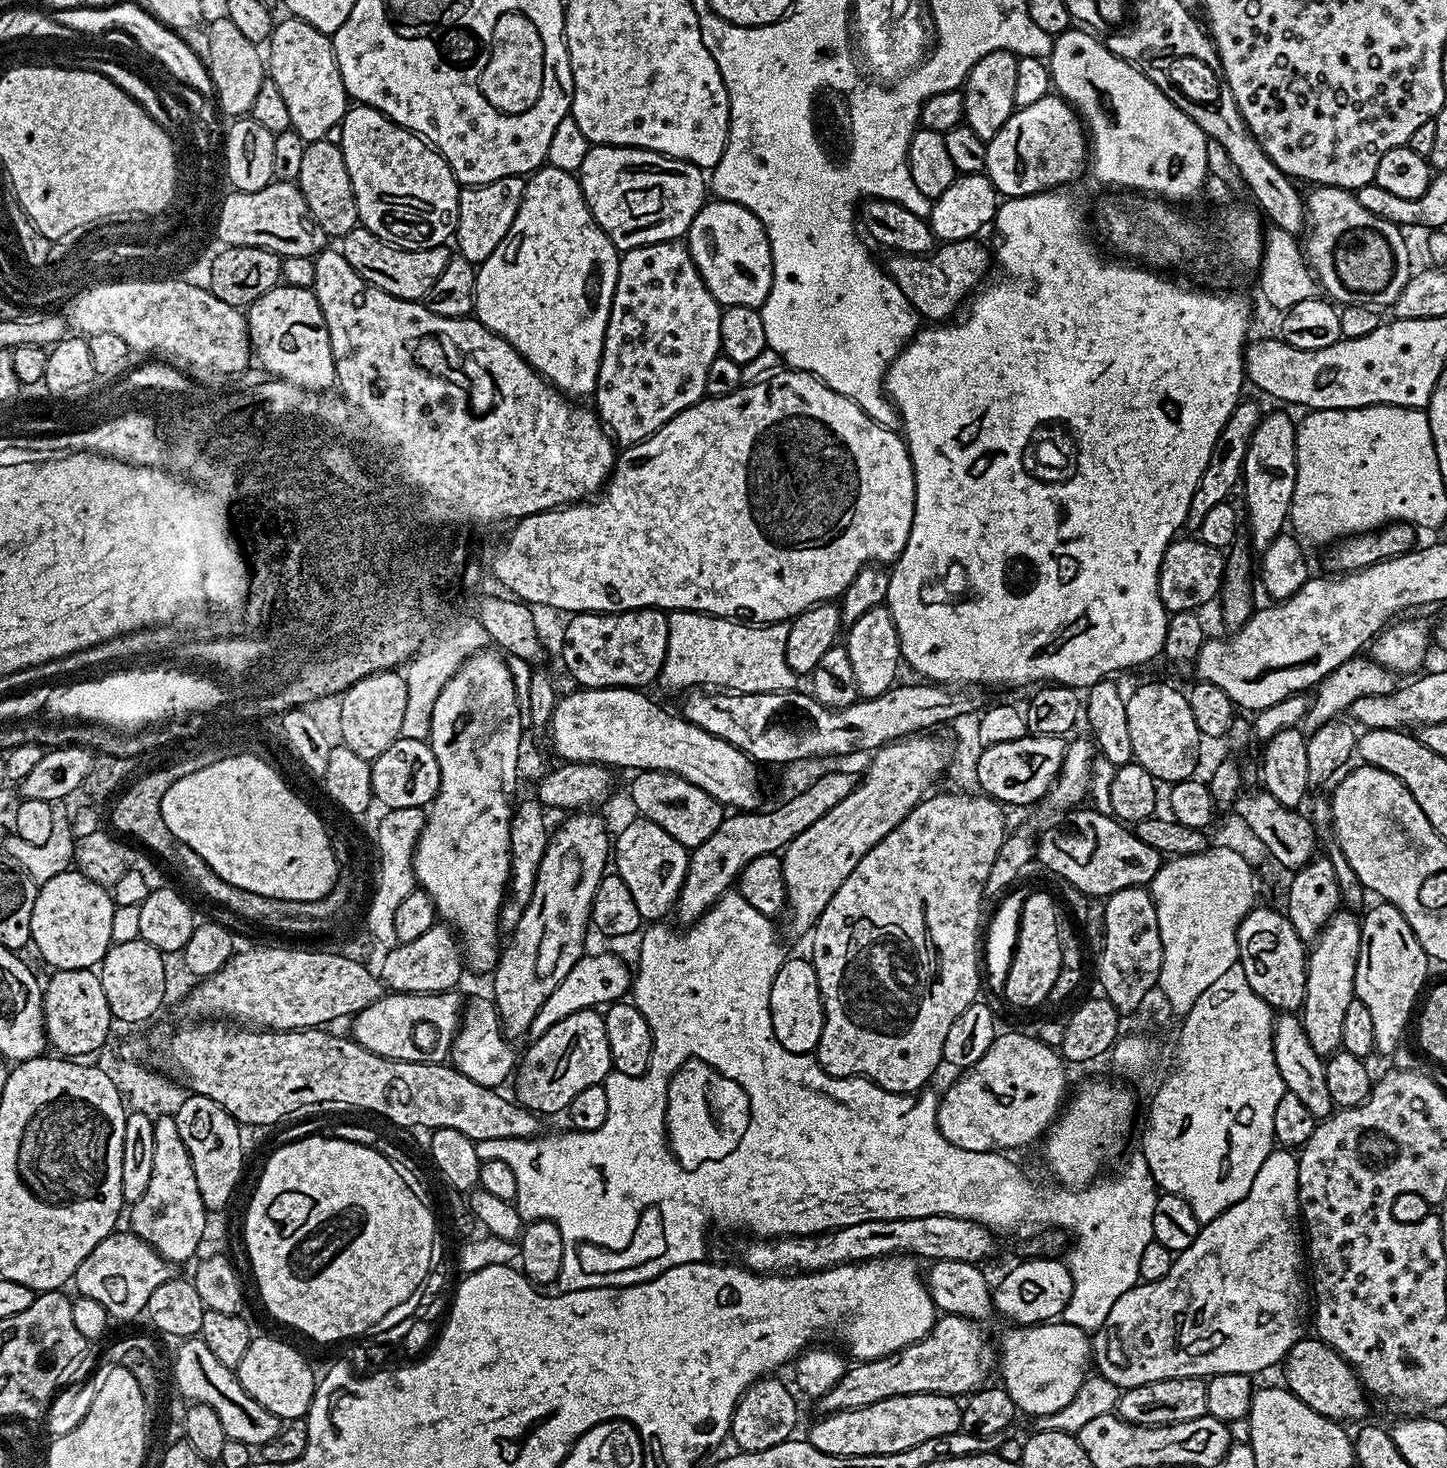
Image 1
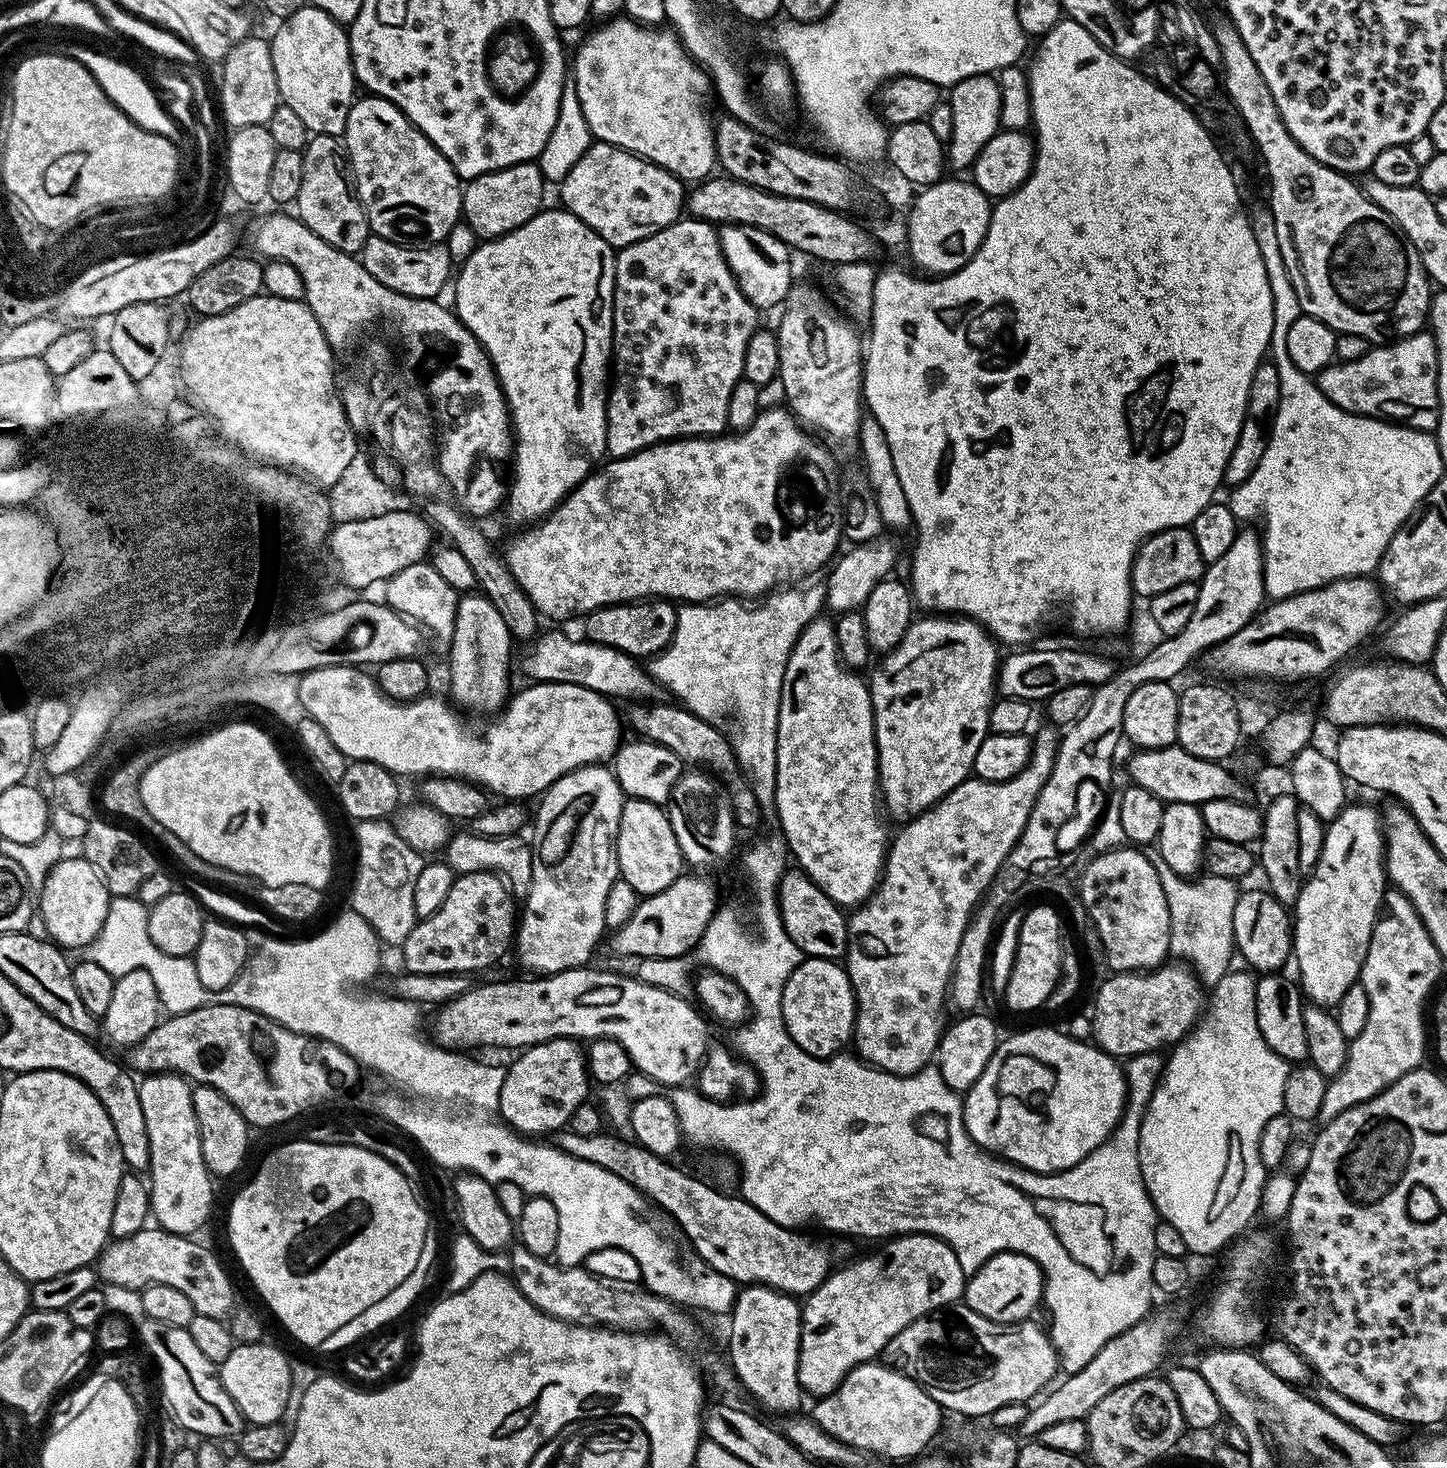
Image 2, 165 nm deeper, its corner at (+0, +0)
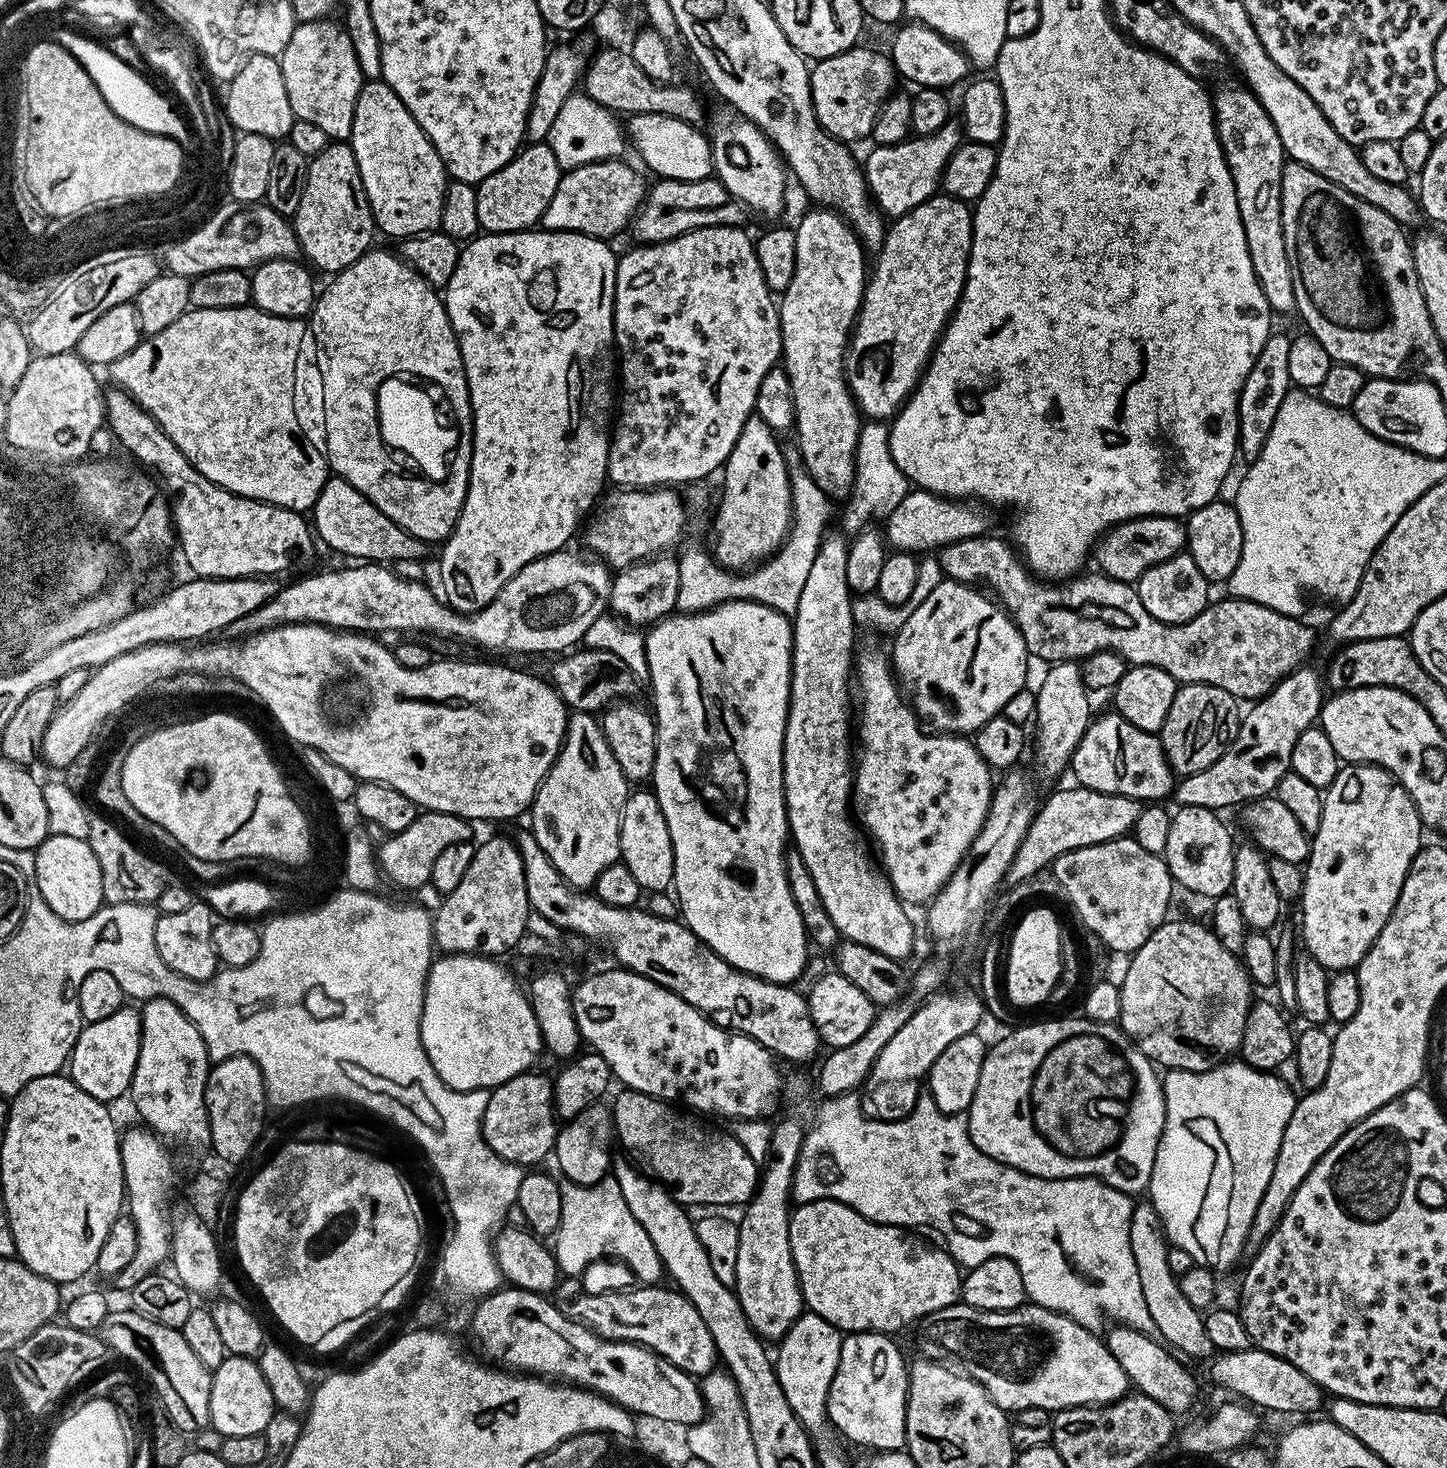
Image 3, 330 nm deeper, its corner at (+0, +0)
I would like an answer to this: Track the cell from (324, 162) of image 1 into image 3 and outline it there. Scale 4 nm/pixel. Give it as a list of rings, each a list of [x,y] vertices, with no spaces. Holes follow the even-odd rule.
[[[330,142],[326,150],[322,150],[322,154],[309,159],[306,190],[302,190],[302,203],[298,205],[294,227],[303,259],[313,269],[321,268],[322,271],[328,272],[327,274],[346,270],[346,266],[358,262],[358,258],[362,258],[365,252],[373,247],[372,232],[377,231],[376,222],[372,218],[372,207],[366,198],[366,190],[362,186],[358,162],[354,158],[351,143]]]

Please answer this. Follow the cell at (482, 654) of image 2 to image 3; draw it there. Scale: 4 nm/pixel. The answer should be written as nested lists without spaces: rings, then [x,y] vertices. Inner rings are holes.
[[[525,230],[522,232],[493,232],[480,234],[467,241],[463,245],[458,266],[454,266],[454,274],[450,274],[450,282],[443,285],[442,299],[444,308],[448,311],[448,317],[452,323],[452,329],[456,335],[456,341],[462,354],[462,362],[466,370],[466,382],[470,386],[470,402],[472,403],[472,425],[474,426],[474,438],[472,439],[472,461],[470,462],[470,482],[466,490],[466,502],[462,506],[462,514],[458,514],[456,528],[443,541],[440,552],[440,584],[444,587],[443,599],[456,612],[471,614],[482,610],[495,598],[500,585],[507,582],[508,577],[514,575],[529,560],[536,560],[539,556],[549,556],[552,552],[561,551],[564,544],[581,527],[582,521],[591,513],[594,505],[599,501],[606,488],[608,480],[608,442],[610,439],[610,425],[614,420],[614,333],[612,331],[612,304],[616,301],[616,262],[617,253],[612,253],[611,243],[605,242],[599,236],[584,236],[581,232],[549,232],[547,230]]]

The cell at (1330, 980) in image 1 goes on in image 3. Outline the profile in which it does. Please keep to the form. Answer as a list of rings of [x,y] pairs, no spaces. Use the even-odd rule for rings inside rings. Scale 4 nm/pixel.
[[[1345,763],[1341,767],[1340,773],[1334,778],[1332,785],[1323,793],[1323,798],[1324,809],[1322,810],[1322,822],[1318,825],[1314,835],[1311,837],[1310,851],[1306,863],[1303,865],[1304,893],[1300,895],[1298,907],[1304,911],[1303,947],[1314,958],[1318,958],[1318,962],[1322,962],[1322,966],[1327,968],[1329,973],[1335,974],[1337,972],[1347,972],[1359,966],[1364,955],[1370,950],[1372,943],[1378,938],[1382,926],[1386,926],[1386,922],[1398,902],[1398,894],[1402,890],[1402,882],[1410,870],[1412,859],[1415,858],[1417,852],[1422,847],[1422,841],[1420,841],[1422,825],[1420,815],[1410,798],[1410,794],[1406,794],[1403,786],[1397,784],[1396,779],[1385,768],[1380,768],[1376,764]]]

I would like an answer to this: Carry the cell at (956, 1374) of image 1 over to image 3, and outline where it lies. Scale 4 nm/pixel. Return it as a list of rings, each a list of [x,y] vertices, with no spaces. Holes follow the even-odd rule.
[[[957,1302],[924,1317],[923,1320],[919,1321],[918,1329],[919,1328],[920,1348],[924,1351],[921,1353],[923,1353],[927,1359],[933,1362],[948,1361],[958,1366],[959,1371],[977,1380],[978,1383],[988,1391],[993,1402],[1009,1414],[1018,1414],[1027,1408],[1044,1408],[1049,1414],[1055,1414],[1063,1408],[1108,1405],[1115,1400],[1122,1399],[1130,1392],[1128,1375],[1122,1370],[1118,1358],[1114,1358],[1114,1354],[1110,1354],[1107,1343],[1105,1343],[1097,1333],[1092,1332],[1089,1328],[1084,1328],[1078,1322],[1074,1322],[1069,1316],[1063,1316],[1062,1313],[1055,1312],[1049,1308],[1039,1308],[1036,1304],[1031,1302],[1025,1303],[1023,1306],[1010,1310],[1009,1312],[981,1312],[978,1308],[971,1308],[968,1304]]]

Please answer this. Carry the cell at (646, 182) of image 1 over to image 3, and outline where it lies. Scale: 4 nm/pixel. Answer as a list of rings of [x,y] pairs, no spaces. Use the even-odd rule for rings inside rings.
[[[623,159],[599,160],[581,168],[565,171],[558,182],[558,190],[554,190],[554,198],[546,206],[540,224],[549,232],[581,232],[584,236],[599,236],[612,238],[620,231],[631,225],[635,215],[640,211],[646,195],[646,183],[628,164],[623,164]]]

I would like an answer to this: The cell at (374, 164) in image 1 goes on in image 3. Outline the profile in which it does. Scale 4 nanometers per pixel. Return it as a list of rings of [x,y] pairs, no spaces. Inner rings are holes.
[[[383,79],[369,80],[361,87],[358,102],[354,106],[350,143],[354,150],[354,158],[358,162],[366,198],[372,207],[372,218],[381,233],[384,231],[388,236],[407,238],[422,236],[425,232],[439,229],[444,190],[450,183],[450,177],[445,172],[442,158],[436,152],[435,146],[429,142],[427,134],[418,126],[410,110],[406,110],[398,94],[394,94],[392,87],[384,83]]]

